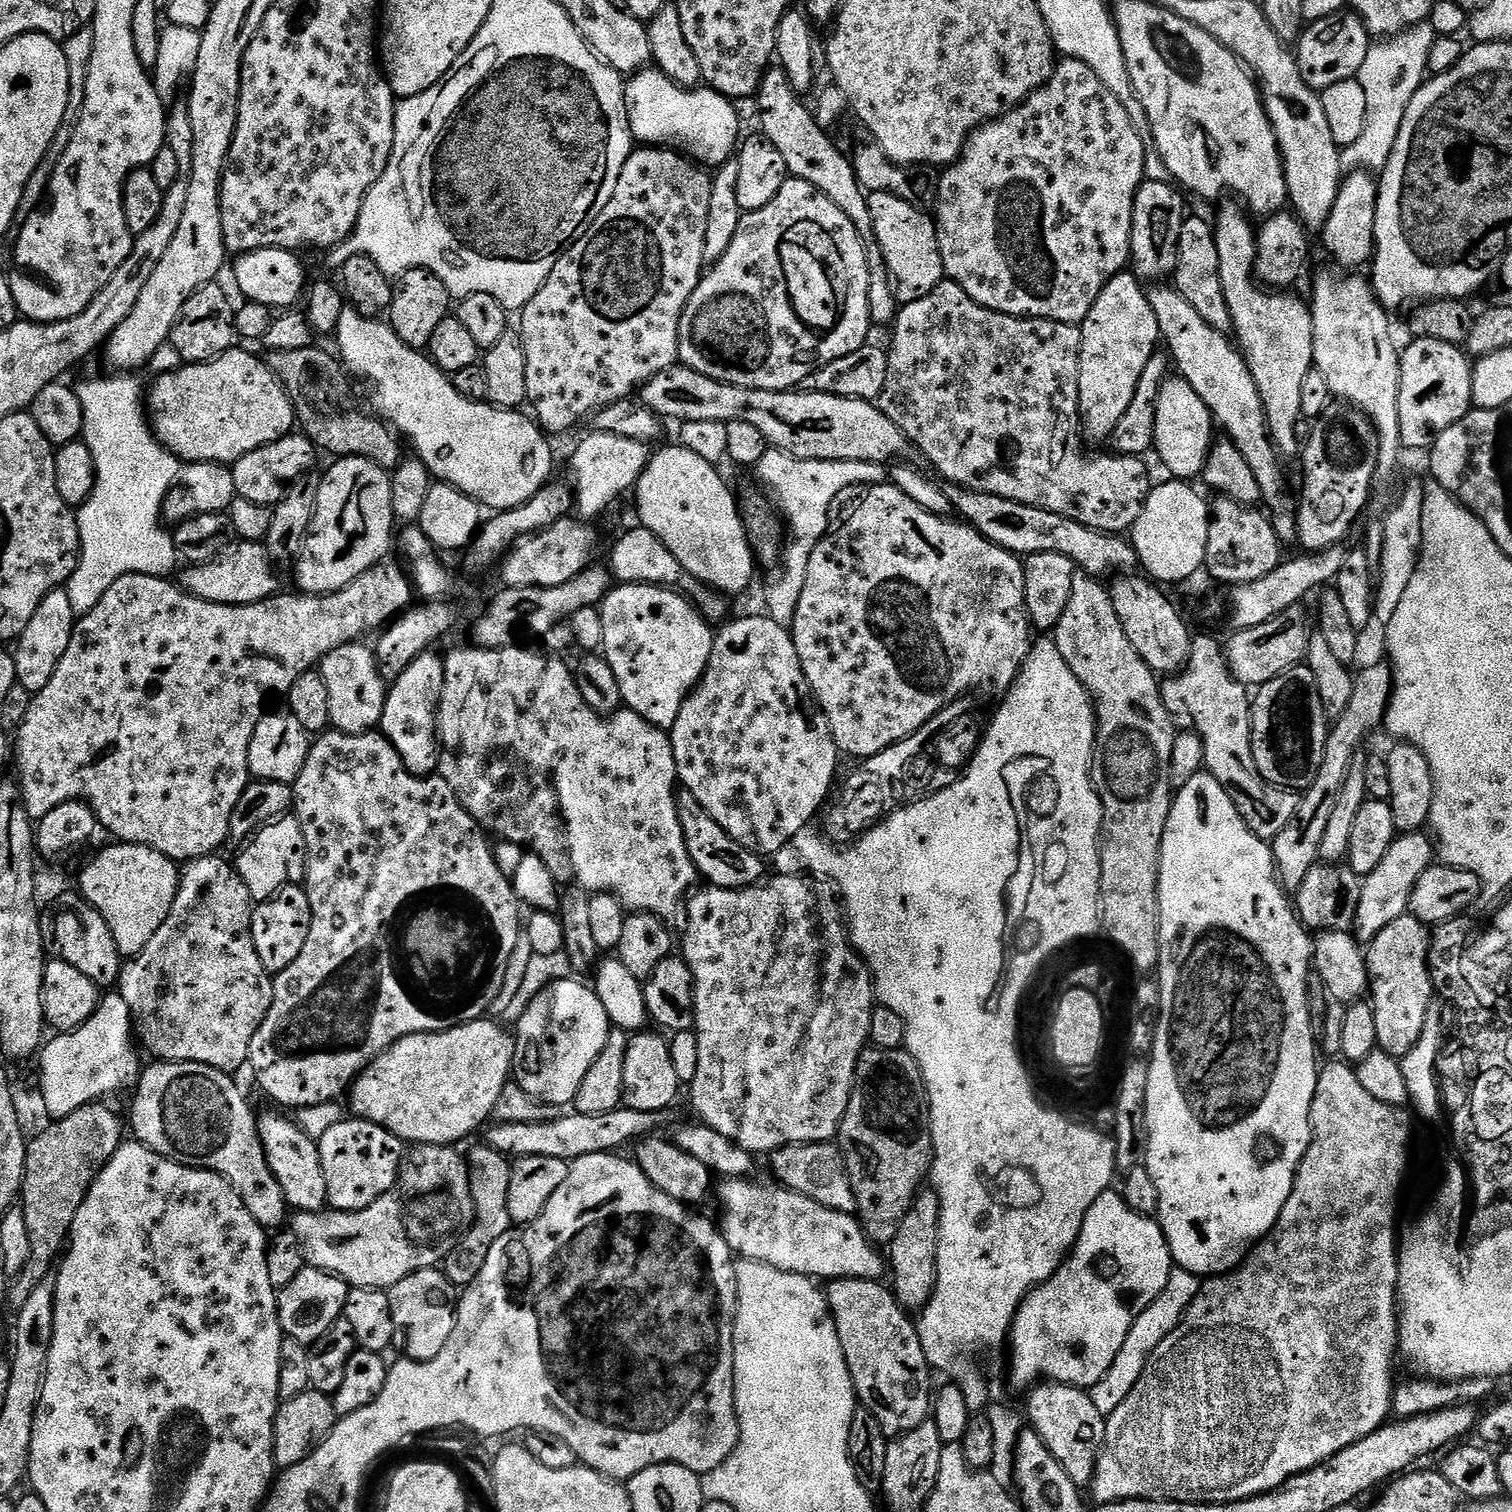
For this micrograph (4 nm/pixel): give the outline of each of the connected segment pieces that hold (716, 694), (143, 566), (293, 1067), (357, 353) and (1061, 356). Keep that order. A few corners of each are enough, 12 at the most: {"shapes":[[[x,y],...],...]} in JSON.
{"shapes":[[[791,631],[715,633],[670,730],[683,791],[772,858],[838,749]],[[132,374],[84,380],[96,481],[76,512],[76,617],[126,574],[171,577],[181,461]],[[311,741],[310,935],[248,1064],[339,1101],[481,1019],[522,901],[439,774]],[[345,307],[353,377],[437,481],[488,510],[549,483],[531,415],[462,398],[383,319]],[[945,278],[878,407],[961,488],[1124,534],[1154,480],[1088,456],[1077,325]]]}

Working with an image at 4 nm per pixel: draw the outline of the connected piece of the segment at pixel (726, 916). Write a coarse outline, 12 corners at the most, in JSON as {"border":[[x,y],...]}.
{"border":[[837,893],[686,900],[699,1123],[835,1141],[878,1005]]}

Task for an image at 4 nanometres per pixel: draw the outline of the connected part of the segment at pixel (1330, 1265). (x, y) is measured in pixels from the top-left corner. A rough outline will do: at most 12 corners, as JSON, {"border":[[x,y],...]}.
{"border":[[1319,1069],[1268,1235],[1107,1417],[1096,1504],[1389,1419],[1411,1111]]}

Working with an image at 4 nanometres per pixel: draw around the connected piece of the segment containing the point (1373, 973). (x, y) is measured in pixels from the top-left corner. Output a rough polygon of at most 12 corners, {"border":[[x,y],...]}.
{"border":[[1429,925],[1366,946],[1376,1047],[1414,1050],[1434,1003]]}

